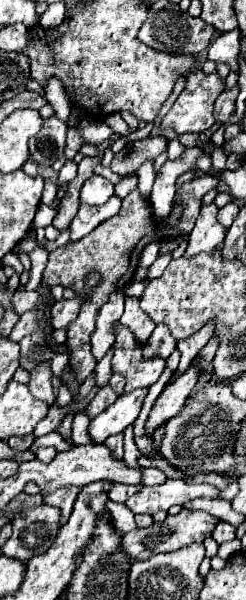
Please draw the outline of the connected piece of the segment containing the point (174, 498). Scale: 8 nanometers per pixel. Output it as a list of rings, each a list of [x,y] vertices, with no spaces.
[[[174,478],[158,486],[144,486],[126,500],[126,506],[134,514],[156,514],[158,510],[168,512],[174,504],[188,504],[196,498],[218,500],[220,492],[212,484],[188,484],[184,478]]]

